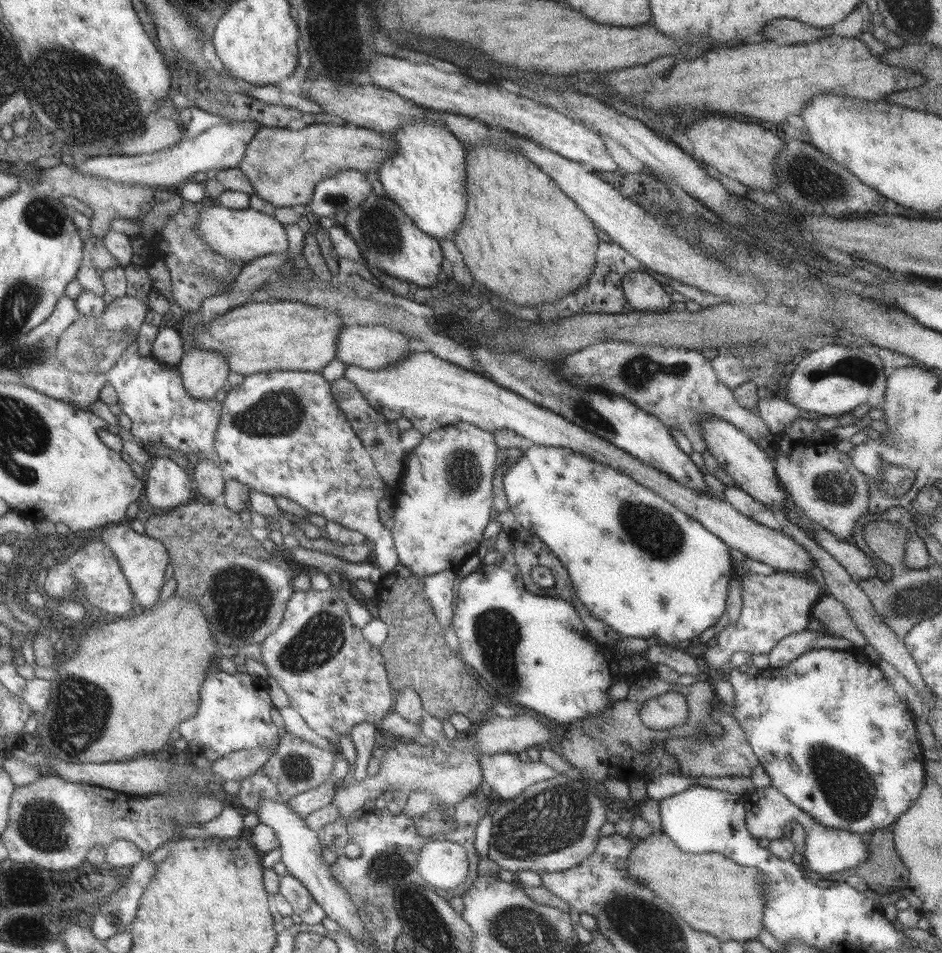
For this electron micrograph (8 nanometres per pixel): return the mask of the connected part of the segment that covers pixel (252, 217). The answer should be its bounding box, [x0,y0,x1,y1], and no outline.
[195,205,288,264]

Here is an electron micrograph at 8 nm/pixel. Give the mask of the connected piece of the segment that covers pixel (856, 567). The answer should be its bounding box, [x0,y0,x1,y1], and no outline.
[814,528,876,580]

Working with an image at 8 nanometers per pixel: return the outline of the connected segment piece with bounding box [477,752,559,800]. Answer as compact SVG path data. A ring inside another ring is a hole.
M507 752L481 754L477 764L482 780L503 800L513 800L531 784L559 775L557 770L541 761L523 762L516 754Z

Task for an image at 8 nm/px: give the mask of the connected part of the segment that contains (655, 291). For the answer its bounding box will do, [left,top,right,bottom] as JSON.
[621,271,672,312]

